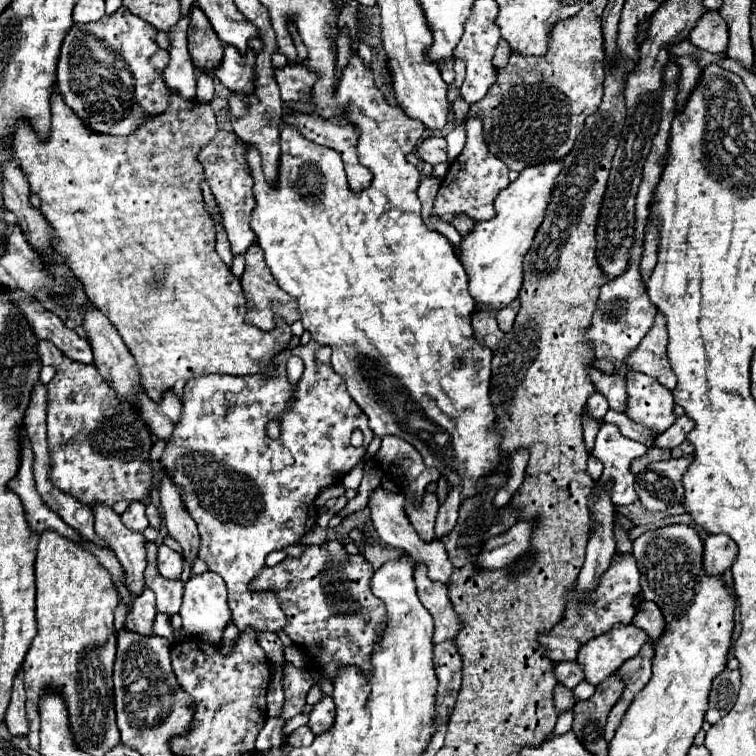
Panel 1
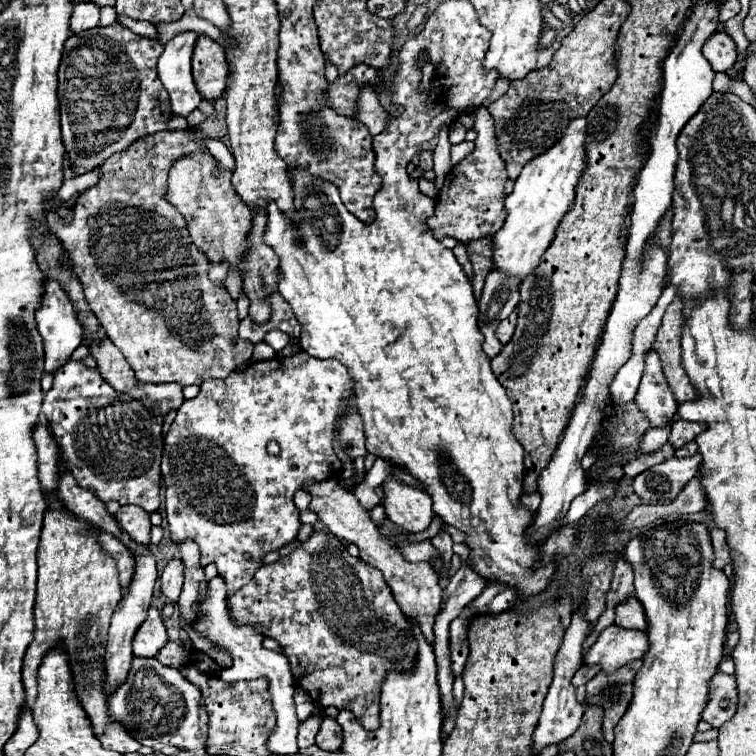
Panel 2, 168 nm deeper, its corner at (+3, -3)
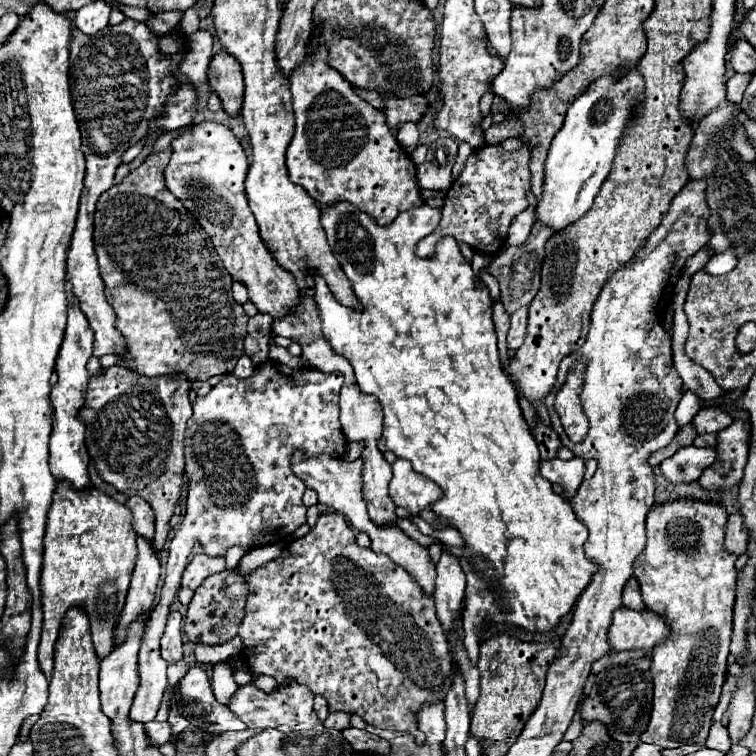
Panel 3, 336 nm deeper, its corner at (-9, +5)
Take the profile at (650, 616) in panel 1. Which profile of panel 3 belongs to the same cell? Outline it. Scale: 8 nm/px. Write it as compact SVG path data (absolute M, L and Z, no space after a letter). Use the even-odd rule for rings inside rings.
M634 576L626 582L624 594L622 594L622 604L624 604L626 608L630 608L630 610L644 610L644 608L646 608L646 604L642 602L640 590L638 590L638 582L636 582Z

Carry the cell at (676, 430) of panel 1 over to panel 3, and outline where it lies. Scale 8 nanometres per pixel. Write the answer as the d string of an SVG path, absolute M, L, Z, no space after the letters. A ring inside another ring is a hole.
M702 408L694 420L692 426L696 428L698 434L706 434L706 432L720 432L722 428L730 426L734 420L732 416L728 416L728 412L724 412L722 408Z

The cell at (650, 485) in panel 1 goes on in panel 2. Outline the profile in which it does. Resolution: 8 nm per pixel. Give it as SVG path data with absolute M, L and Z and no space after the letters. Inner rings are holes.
M698 452L688 458L670 458L638 474L634 478L634 492L644 502L668 504L680 494L686 482L698 474L698 468L700 468Z

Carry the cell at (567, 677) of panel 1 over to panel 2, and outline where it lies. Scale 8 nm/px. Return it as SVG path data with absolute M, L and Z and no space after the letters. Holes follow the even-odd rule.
M584 664L584 666L580 666L580 670L574 674L574 678L572 678L572 684L578 688L578 686L584 686L588 680L592 680L596 674L600 672L600 666L588 666L588 664Z

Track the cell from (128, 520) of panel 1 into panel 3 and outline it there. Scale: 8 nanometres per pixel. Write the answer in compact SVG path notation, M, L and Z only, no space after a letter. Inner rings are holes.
M130 496L126 506L132 512L132 528L134 528L134 532L148 538L148 540L152 540L152 536L154 536L154 512L152 512L152 506L140 496Z

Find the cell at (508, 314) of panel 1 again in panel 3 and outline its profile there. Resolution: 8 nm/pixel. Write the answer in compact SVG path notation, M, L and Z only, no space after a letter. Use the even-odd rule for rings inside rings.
M520 308L510 318L510 332L508 332L508 348L516 350L522 346L526 336L526 320L528 320L528 308Z

